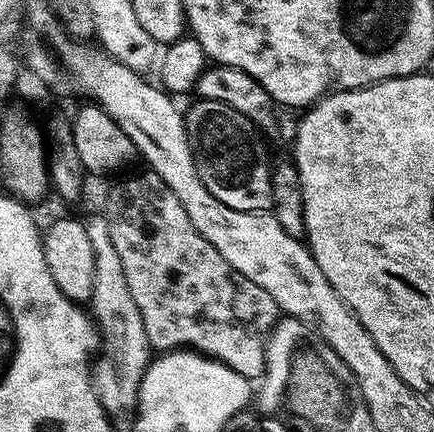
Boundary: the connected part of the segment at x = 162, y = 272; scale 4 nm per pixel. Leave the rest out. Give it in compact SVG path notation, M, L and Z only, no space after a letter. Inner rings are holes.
M151 170L143 171L118 181L109 190L104 204L104 224L108 227L106 239L114 242L114 251L122 262L122 274L126 274L126 286L130 286L138 314L142 314L149 349L160 354L177 350L198 352L230 366L230 370L242 374L249 382L259 381L264 374L268 335L282 316L280 307L262 286L250 282L246 274L238 274L238 270L194 230L194 222L190 222L186 210L182 210L182 202L174 198L174 190L162 182L160 175Z

